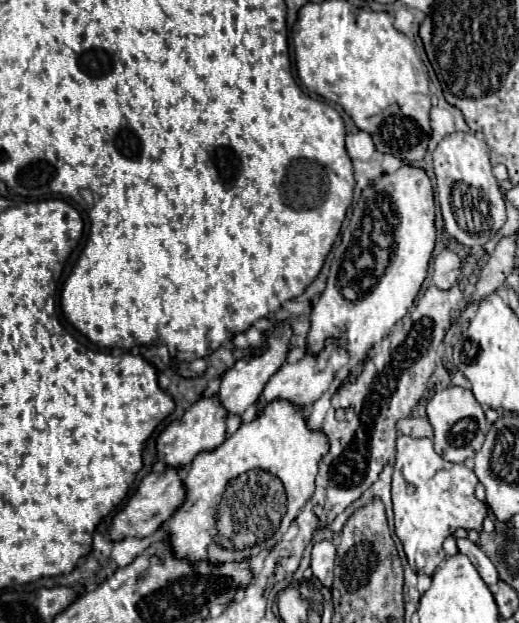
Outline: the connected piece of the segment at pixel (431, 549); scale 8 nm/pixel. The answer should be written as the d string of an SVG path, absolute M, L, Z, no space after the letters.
M397 437L397 461L393 471L393 513L395 535L399 537L409 567L415 573L433 575L437 565L445 559L443 541L461 529L483 531L483 521L489 515L487 505L475 497L477 477L465 465L455 465L441 459L433 451L431 439Z

